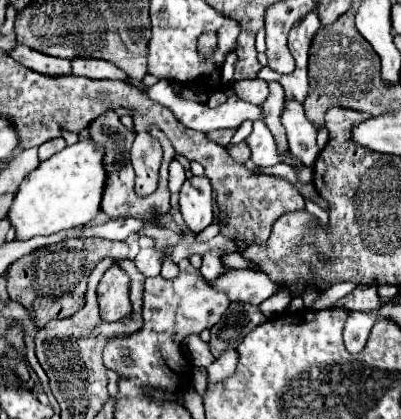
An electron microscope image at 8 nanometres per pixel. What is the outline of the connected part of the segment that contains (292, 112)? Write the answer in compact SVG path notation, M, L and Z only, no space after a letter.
M284 102L282 108L282 126L286 128L286 136L288 136L288 144L290 144L290 152L298 158L302 158L302 162L306 166L314 166L320 148L316 144L316 126L312 122L306 120L304 116L304 108L298 102Z

